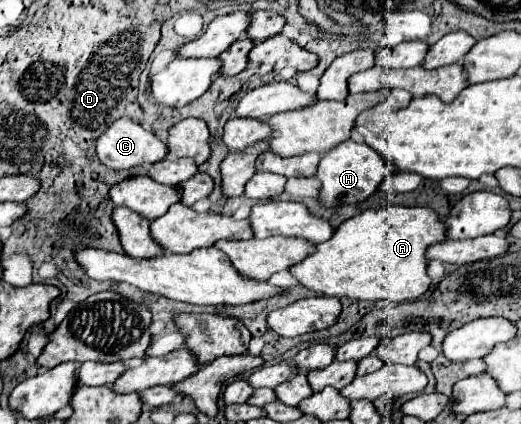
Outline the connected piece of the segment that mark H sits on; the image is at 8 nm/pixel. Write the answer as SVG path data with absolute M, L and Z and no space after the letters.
M348 139L322 155L322 161L316 173L316 177L322 181L320 201L326 207L360 203L368 199L390 177L390 173L392 173L392 167L390 163L386 163L386 159L382 159L382 155L374 153L372 147L368 147L366 143L356 143Z

